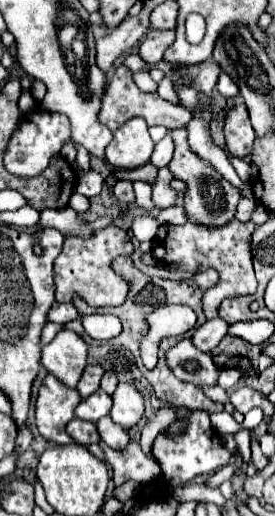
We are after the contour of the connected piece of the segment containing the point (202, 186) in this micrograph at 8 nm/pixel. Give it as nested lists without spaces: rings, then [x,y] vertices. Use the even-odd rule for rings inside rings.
[[[173,129],[171,137],[175,141],[175,155],[173,155],[171,163],[169,163],[169,169],[177,179],[181,179],[181,181],[185,181],[189,185],[189,189],[185,193],[187,219],[197,221],[199,225],[207,225],[207,227],[223,227],[229,221],[233,221],[235,211],[237,211],[237,203],[241,199],[241,191],[237,187],[233,187],[231,183],[227,183],[211,165],[207,165],[201,157],[197,157],[189,149],[185,129]]]

